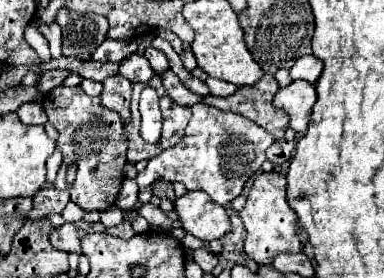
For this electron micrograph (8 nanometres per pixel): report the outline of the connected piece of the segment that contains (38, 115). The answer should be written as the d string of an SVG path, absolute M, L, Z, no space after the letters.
M26 103L26 105L20 105L16 115L20 117L22 123L26 125L44 125L48 119L46 119L46 113L42 109L42 105L38 103Z

